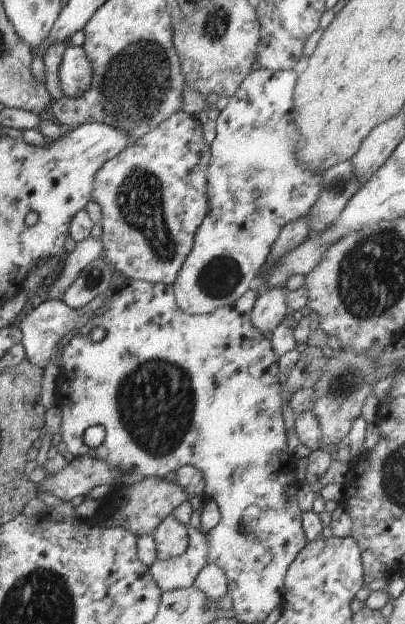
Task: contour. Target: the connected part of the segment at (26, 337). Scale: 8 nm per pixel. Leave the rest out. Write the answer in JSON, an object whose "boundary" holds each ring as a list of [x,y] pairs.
{"boundary":[[[48,300],[30,309],[24,319],[16,327],[21,328],[21,344],[24,346],[26,359],[33,365],[44,369],[50,363],[53,348],[62,337],[72,329],[83,326],[99,309],[91,314],[80,315],[75,309],[68,307],[62,300]]]}

